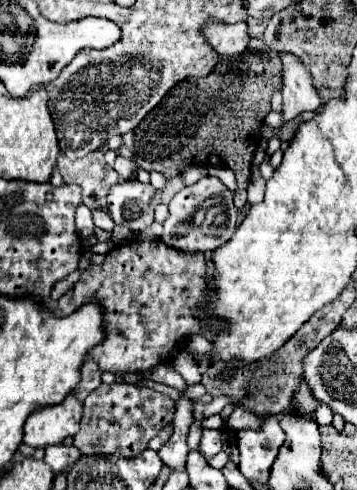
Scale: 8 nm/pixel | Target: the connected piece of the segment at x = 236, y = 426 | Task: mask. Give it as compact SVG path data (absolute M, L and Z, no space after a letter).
M234 408L234 412L224 420L224 424L226 424L224 428L228 432L238 432L238 430L246 430L246 428L258 430L264 420L266 420L266 416L258 416L256 412L250 412L244 408Z

